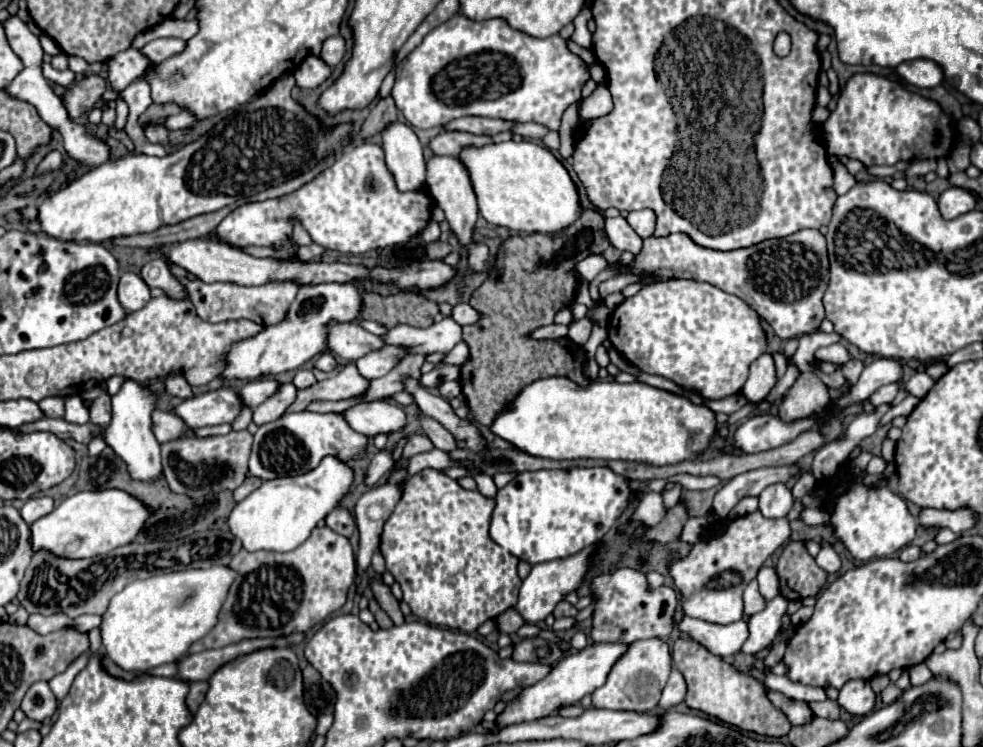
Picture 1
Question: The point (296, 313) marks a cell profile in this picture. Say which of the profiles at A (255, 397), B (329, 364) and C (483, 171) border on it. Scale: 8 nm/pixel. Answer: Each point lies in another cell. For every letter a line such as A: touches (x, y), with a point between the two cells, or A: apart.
A: touches (263, 376)
B: touches (318, 355)
C: apart

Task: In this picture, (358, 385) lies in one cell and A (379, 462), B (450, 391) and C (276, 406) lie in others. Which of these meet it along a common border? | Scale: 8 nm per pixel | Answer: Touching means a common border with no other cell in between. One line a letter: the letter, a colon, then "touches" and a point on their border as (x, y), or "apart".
A: apart
B: apart
C: touches (293, 402)

